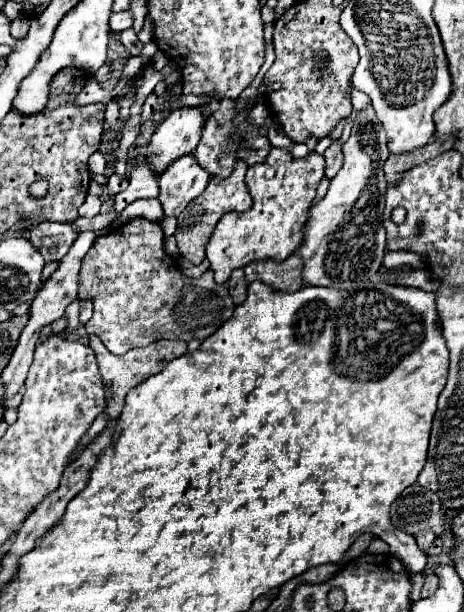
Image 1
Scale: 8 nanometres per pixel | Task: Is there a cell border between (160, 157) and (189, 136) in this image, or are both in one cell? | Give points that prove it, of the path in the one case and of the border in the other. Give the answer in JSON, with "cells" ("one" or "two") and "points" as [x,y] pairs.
{"cells":"one","points":[[178,140],[187,130]]}

